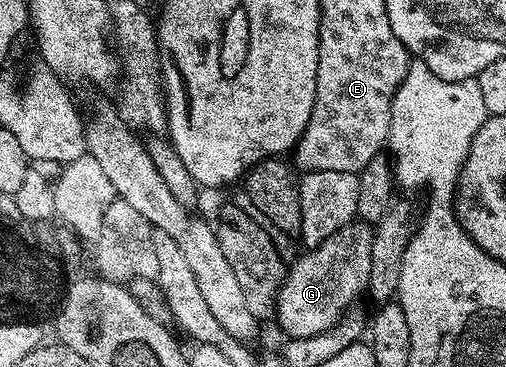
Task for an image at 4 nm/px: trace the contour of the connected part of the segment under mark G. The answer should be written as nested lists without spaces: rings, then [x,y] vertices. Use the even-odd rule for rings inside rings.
[[[351,222],[336,230],[320,246],[303,251],[303,256],[289,265],[278,290],[276,321],[287,337],[299,340],[333,328],[347,311],[355,307],[358,295],[367,291],[372,270],[372,240],[375,229],[366,222]]]

